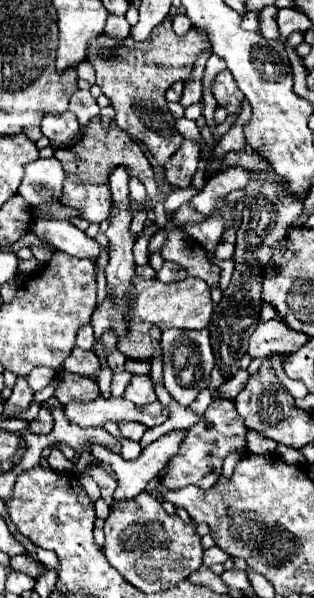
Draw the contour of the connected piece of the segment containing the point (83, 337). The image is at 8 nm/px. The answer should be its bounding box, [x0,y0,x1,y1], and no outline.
[77,325,95,349]

